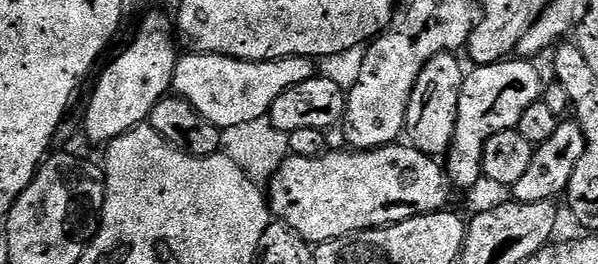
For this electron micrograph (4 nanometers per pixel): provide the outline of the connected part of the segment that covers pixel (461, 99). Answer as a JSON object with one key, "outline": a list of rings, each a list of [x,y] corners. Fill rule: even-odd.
{"outline":[[[509,57],[485,67],[473,66],[465,74],[462,93],[458,97],[456,132],[446,156],[446,174],[453,188],[468,191],[482,183],[482,149],[486,149],[486,141],[490,141],[494,133],[515,129],[522,113],[526,113],[530,105],[541,102],[546,83],[540,80],[536,65],[526,59]]]}

